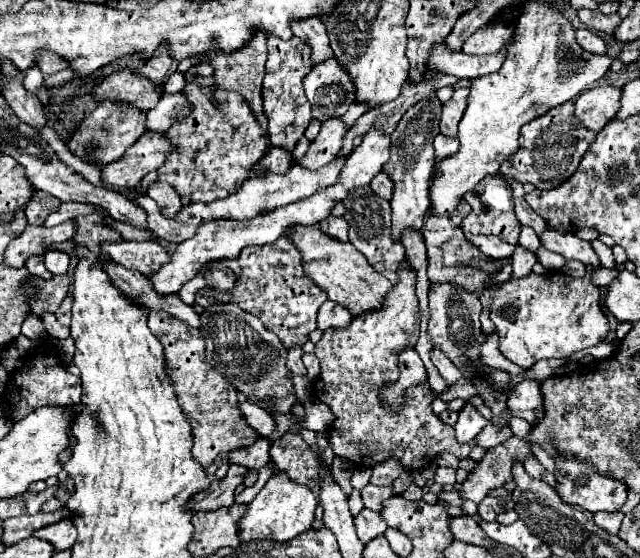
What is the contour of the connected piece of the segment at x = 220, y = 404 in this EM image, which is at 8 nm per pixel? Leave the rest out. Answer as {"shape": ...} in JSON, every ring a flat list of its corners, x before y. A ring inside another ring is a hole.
{"shape":[[151,311,149,313,149,329,151,333,163,343,165,361,169,369,169,377,175,383,175,397,191,423,193,433,193,457,199,461,203,469,215,463,217,455,229,453,233,449,249,447,257,441,259,433,251,429,239,413,237,407,237,391,235,387,219,375,213,365,205,361,205,341,201,333,187,323,171,317,165,311]]}

